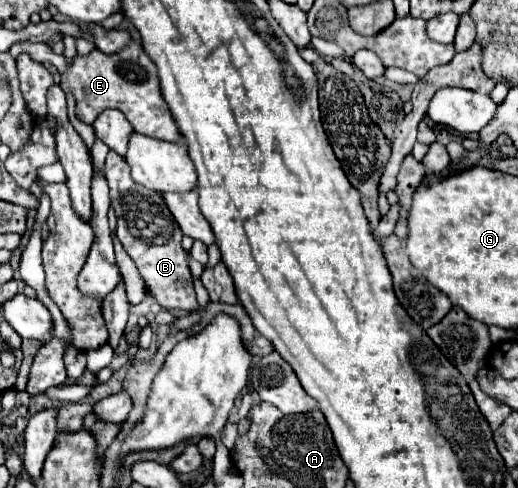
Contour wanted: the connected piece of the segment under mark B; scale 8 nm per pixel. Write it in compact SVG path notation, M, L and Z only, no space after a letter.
M108 152L104 178L108 180L112 208L118 216L116 236L122 242L126 254L134 260L140 276L146 282L146 290L166 310L196 310L198 302L182 248L182 230L172 218L166 204L162 202L162 196L154 190L136 184L130 176L130 166L116 152Z

